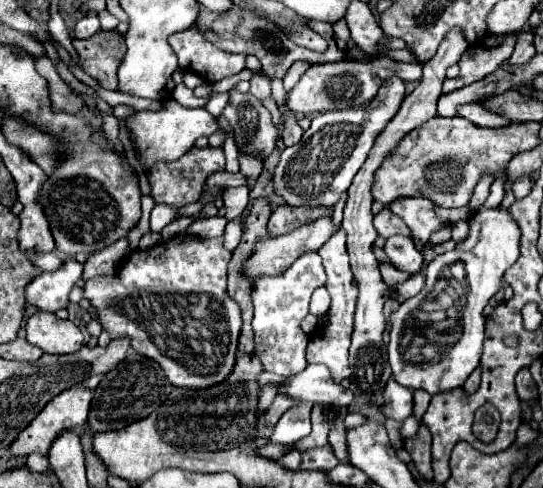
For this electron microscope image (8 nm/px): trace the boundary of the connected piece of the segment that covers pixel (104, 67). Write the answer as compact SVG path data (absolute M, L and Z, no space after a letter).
M99 31L91 39L73 39L83 71L97 79L103 89L117 89L117 65L125 55L123 37L117 31Z

